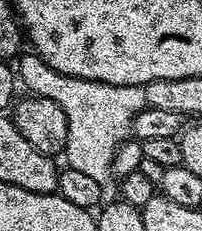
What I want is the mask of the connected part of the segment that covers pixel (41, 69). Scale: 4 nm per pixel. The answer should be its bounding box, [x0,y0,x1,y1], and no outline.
[17,53,146,207]

